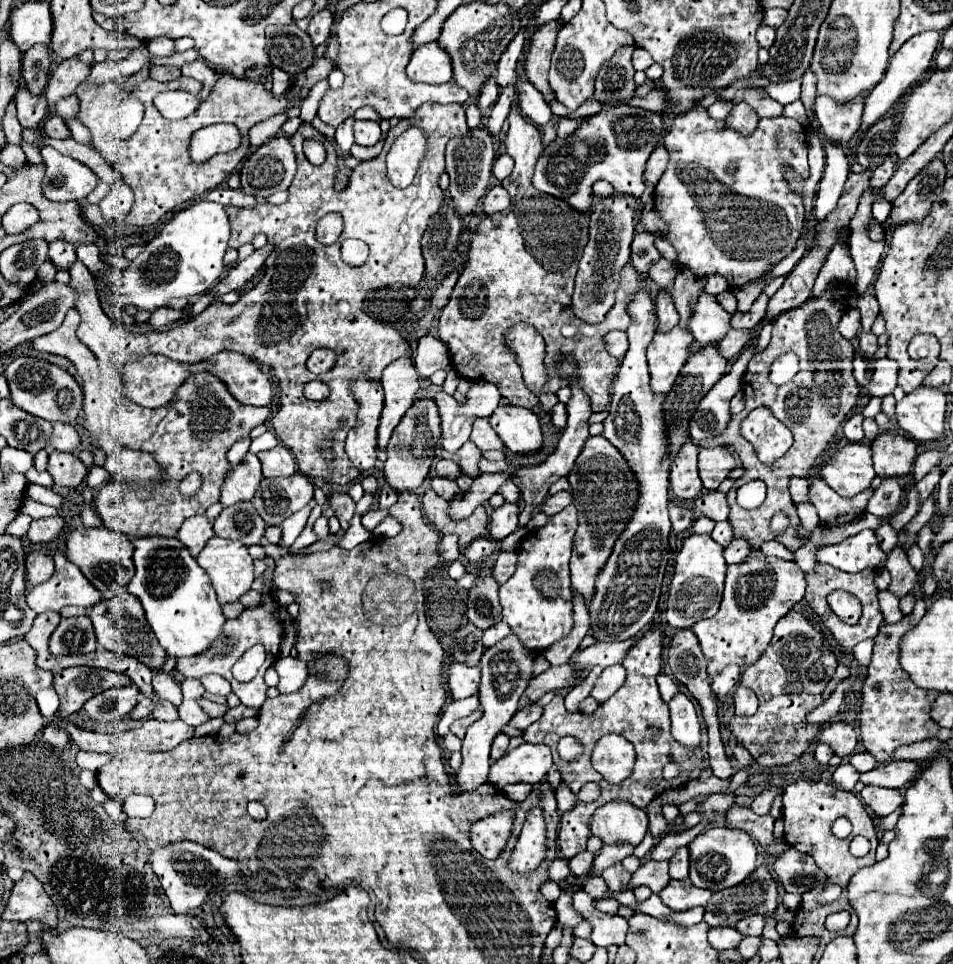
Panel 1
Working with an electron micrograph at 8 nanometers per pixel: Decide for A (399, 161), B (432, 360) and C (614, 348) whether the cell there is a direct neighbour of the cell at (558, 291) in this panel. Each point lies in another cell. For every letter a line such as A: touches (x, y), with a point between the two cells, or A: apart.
A: apart
B: touches (447, 348)
C: touches (605, 346)

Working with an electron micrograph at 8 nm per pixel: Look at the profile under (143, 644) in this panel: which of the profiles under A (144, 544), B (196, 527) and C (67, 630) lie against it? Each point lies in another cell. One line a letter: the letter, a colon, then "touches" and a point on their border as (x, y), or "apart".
A: touches (147, 621)
B: apart
C: touches (94, 630)

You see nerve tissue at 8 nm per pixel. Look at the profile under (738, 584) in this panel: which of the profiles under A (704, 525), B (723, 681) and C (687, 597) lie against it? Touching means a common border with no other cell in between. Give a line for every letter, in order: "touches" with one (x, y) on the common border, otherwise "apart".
A: apart
B: touches (726, 667)
C: touches (720, 601)

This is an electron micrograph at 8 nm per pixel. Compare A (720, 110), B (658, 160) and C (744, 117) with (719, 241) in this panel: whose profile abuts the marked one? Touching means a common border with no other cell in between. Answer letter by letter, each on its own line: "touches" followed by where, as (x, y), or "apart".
A: touches (711, 116)
B: touches (666, 165)
C: touches (741, 132)

